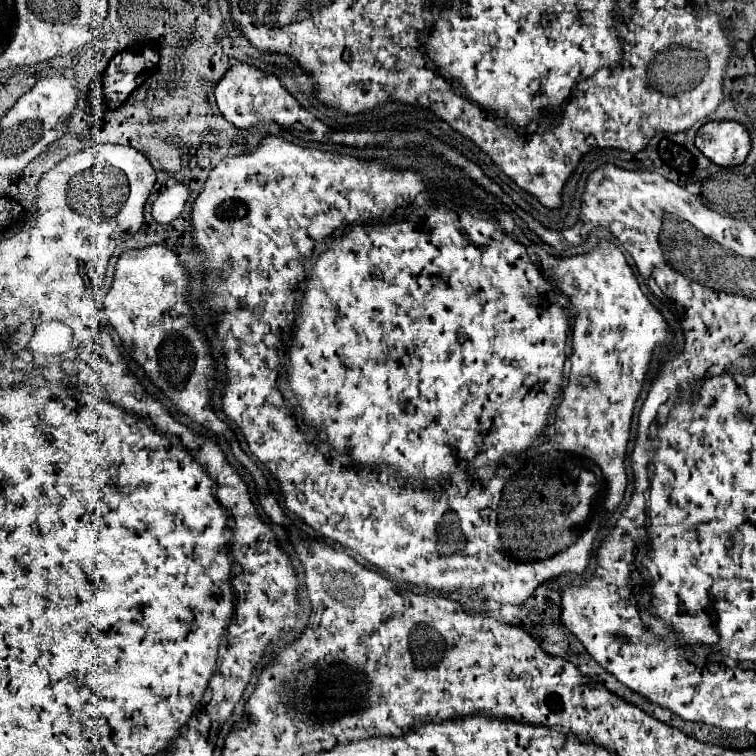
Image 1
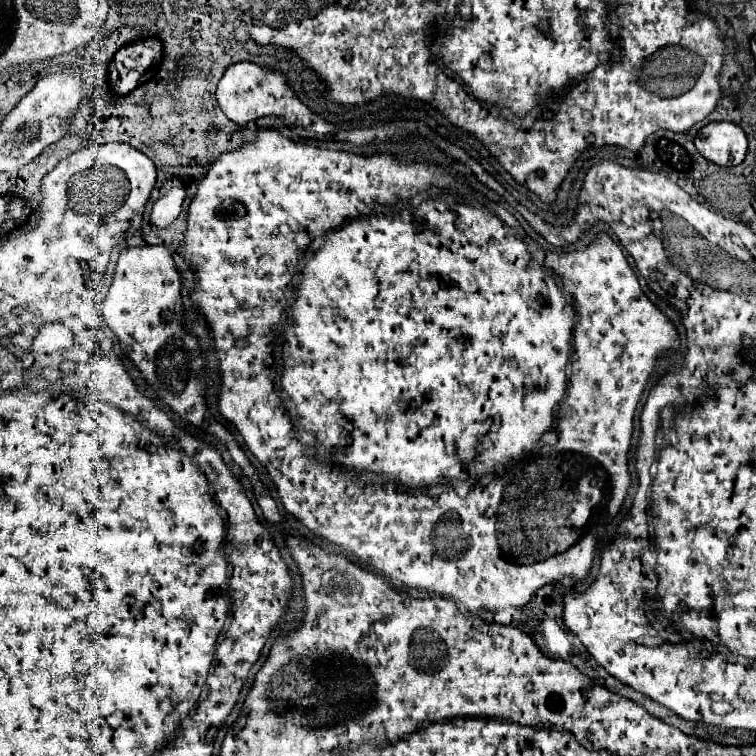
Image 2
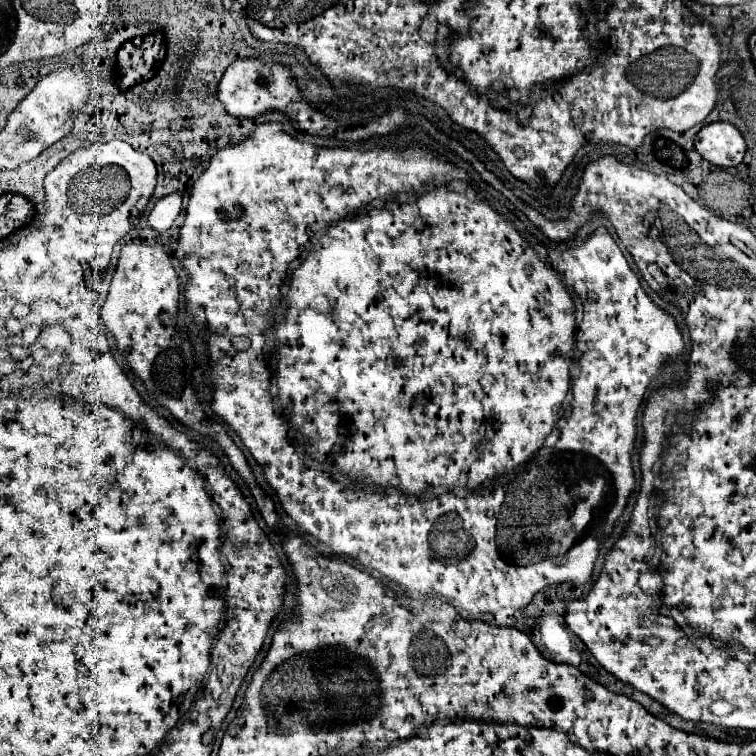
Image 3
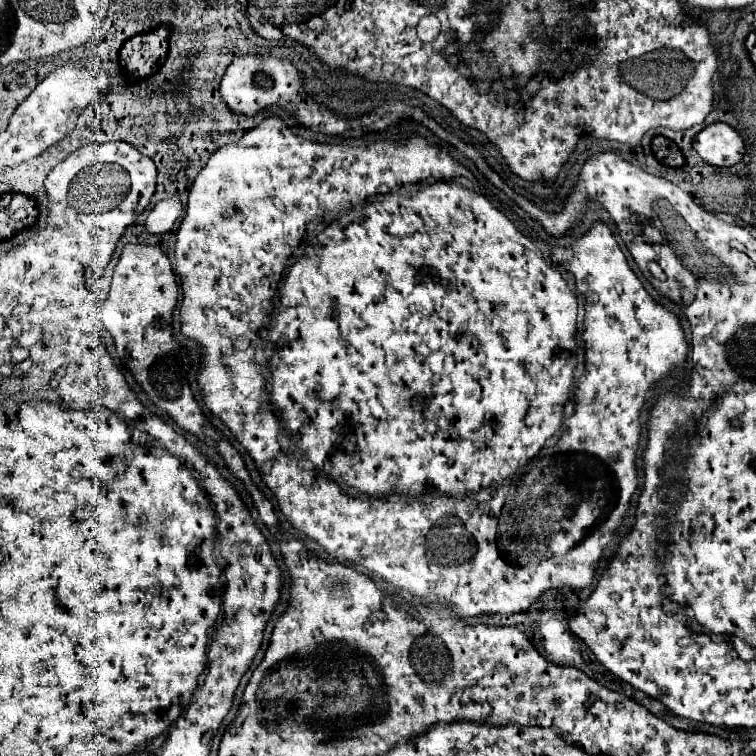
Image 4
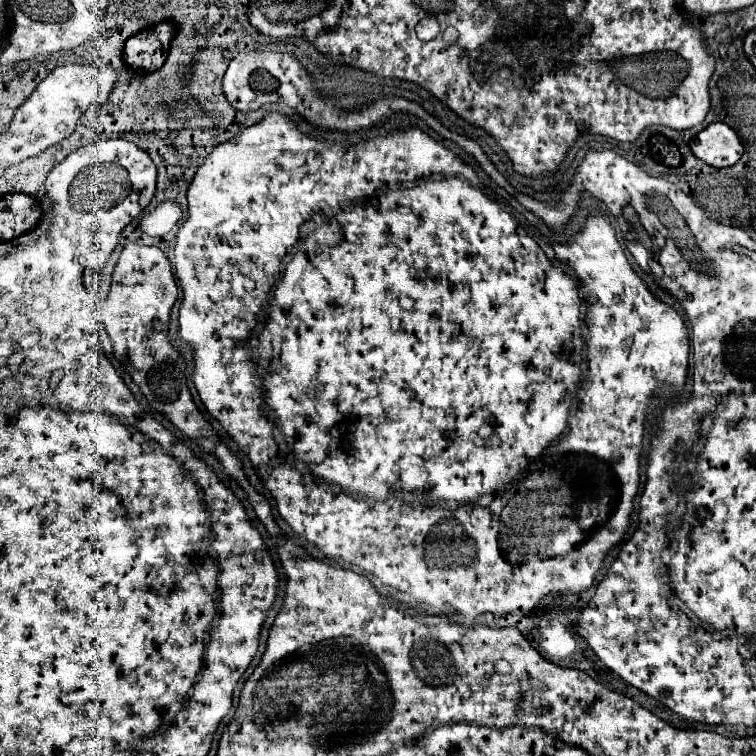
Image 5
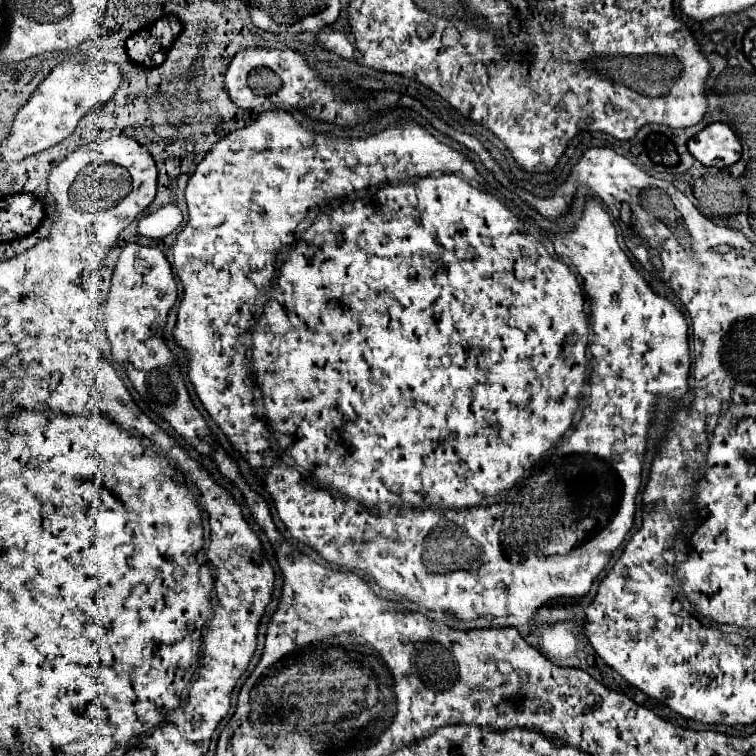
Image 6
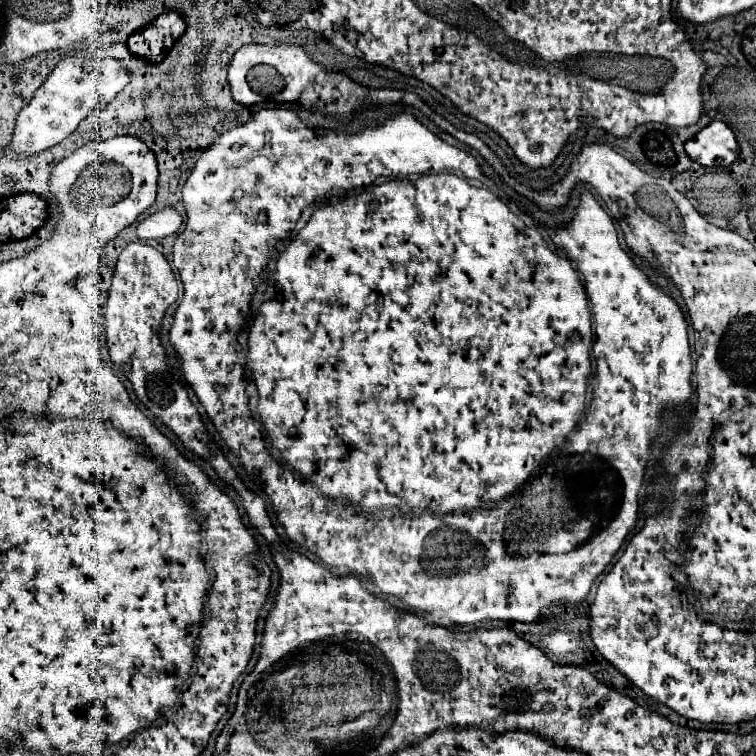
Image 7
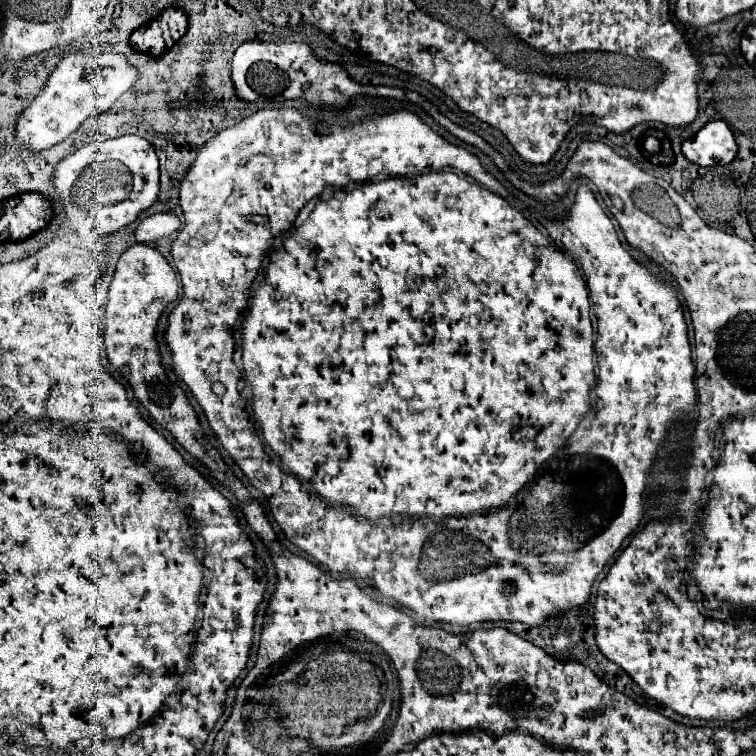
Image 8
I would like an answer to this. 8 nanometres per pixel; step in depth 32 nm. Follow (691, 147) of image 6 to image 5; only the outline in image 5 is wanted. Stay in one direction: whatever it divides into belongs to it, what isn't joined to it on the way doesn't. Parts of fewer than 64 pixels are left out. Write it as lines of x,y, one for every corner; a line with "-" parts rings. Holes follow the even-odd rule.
722,122
706,126
696,138
692,138
690,150
698,160
714,168
734,166
744,152
736,132

